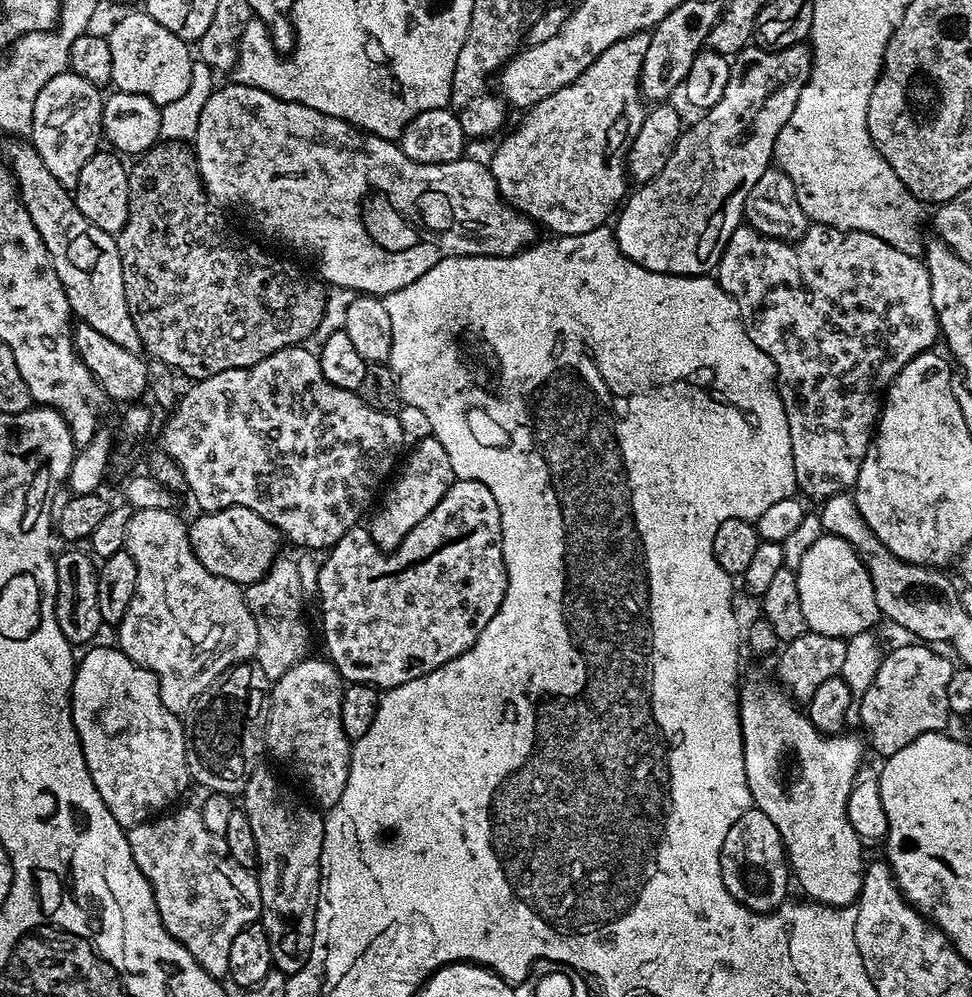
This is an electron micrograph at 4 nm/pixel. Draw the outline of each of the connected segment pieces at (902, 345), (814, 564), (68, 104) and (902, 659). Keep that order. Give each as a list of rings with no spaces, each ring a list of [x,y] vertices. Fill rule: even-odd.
[[[809,223],[809,226],[807,230],[805,230],[802,239],[795,241],[793,244],[787,243],[784,248],[780,248],[780,245],[782,245],[783,242],[784,241],[782,240],[769,240],[768,237],[760,235],[760,233],[756,232],[753,228],[749,228],[747,226],[735,228],[732,231],[732,236],[728,240],[727,246],[724,247],[724,252],[720,256],[720,263],[724,265],[724,272],[716,268],[714,276],[722,286],[722,290],[726,290],[728,294],[733,296],[736,300],[736,305],[740,311],[740,317],[744,323],[746,334],[750,334],[750,342],[754,342],[754,346],[758,346],[758,350],[765,352],[765,354],[768,355],[770,359],[772,359],[774,366],[776,367],[776,378],[780,390],[780,397],[782,398],[784,409],[786,410],[786,422],[790,426],[790,442],[792,443],[792,457],[794,458],[796,487],[801,493],[805,492],[805,494],[803,493],[805,497],[813,496],[817,502],[823,502],[827,500],[829,496],[839,496],[841,494],[847,493],[849,490],[855,489],[856,479],[858,478],[858,470],[862,466],[864,455],[866,454],[868,445],[872,442],[872,438],[876,430],[876,425],[880,418],[882,411],[882,397],[885,395],[885,393],[887,393],[888,386],[891,384],[893,378],[895,378],[896,375],[898,375],[898,373],[902,371],[902,369],[904,369],[904,367],[907,366],[908,363],[913,360],[913,358],[915,358],[915,356],[929,351],[929,349],[935,345],[932,343],[934,343],[935,340],[938,340],[938,337],[941,335],[940,323],[936,317],[936,311],[934,310],[934,298],[930,294],[930,274],[928,273],[925,261],[923,259],[915,260],[915,258],[912,257],[910,253],[903,252],[903,250],[900,249],[900,246],[897,246],[896,244],[888,244],[882,238],[878,238],[869,232],[841,232],[838,228],[829,228],[827,224],[814,223]],[[791,245],[793,246],[794,251],[788,252],[788,249],[791,247]]]
[[[823,533],[803,555],[795,573],[803,618],[809,631],[849,639],[871,631],[879,621],[869,572],[855,549],[842,537]]]
[[[71,72],[56,75],[42,88],[34,102],[30,142],[38,150],[38,158],[64,188],[75,189],[82,166],[98,151],[96,135],[102,132],[104,96],[101,89]]]
[[[927,643],[903,646],[889,651],[881,659],[877,676],[858,700],[860,720],[872,739],[871,751],[881,758],[898,754],[914,738],[927,732],[944,732],[950,713],[946,702],[946,686],[954,671],[953,661],[940,657]]]

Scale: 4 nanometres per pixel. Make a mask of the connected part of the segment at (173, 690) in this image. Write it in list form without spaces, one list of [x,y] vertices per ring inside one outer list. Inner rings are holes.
[[[135,509],[130,518],[130,526],[128,527],[128,542],[126,550],[134,558],[134,566],[138,566],[138,586],[134,590],[134,598],[130,598],[130,606],[126,610],[126,614],[120,620],[118,625],[118,647],[131,658],[135,664],[142,666],[146,670],[150,670],[156,675],[156,681],[160,687],[160,697],[166,706],[166,710],[183,714],[188,711],[189,706],[193,704],[198,697],[210,685],[233,664],[242,664],[251,661],[256,655],[256,647],[258,646],[258,626],[254,626],[254,618],[250,614],[250,610],[244,601],[244,588],[236,584],[233,580],[219,577],[218,574],[212,574],[210,570],[206,570],[202,562],[196,556],[191,548],[191,538],[189,536],[189,525],[180,521],[176,517],[175,511],[166,509]]]

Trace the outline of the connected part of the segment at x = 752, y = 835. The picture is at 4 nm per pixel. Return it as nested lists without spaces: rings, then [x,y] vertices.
[[[748,808],[742,814],[742,818],[738,818],[734,826],[730,826],[730,831],[726,833],[726,842],[722,842],[720,851],[720,873],[726,890],[730,890],[732,897],[751,912],[775,912],[785,903],[788,880],[790,884],[790,865],[786,859],[784,839],[778,834],[778,826],[774,826],[774,822],[770,822],[770,818],[766,818],[766,814],[762,814],[760,808]]]

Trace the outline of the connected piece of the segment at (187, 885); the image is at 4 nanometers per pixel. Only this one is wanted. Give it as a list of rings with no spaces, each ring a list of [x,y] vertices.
[[[180,807],[175,809],[177,812],[173,816],[160,814],[127,829],[130,850],[134,854],[134,862],[138,862],[138,870],[142,870],[142,874],[150,882],[154,902],[166,930],[178,943],[186,946],[186,950],[190,950],[190,954],[202,966],[202,970],[206,970],[206,974],[224,978],[227,977],[230,966],[230,946],[238,930],[260,920],[260,881],[249,869],[234,862],[234,858],[228,853],[224,837],[211,833],[206,828],[199,810]]]

